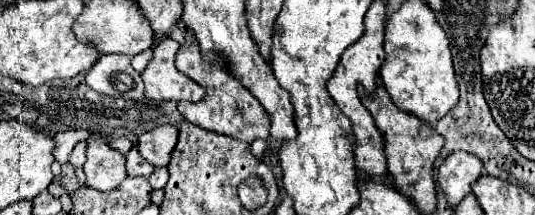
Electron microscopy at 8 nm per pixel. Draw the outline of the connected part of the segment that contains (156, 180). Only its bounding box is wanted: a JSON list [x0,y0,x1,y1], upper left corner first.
[147,168,169,190]

